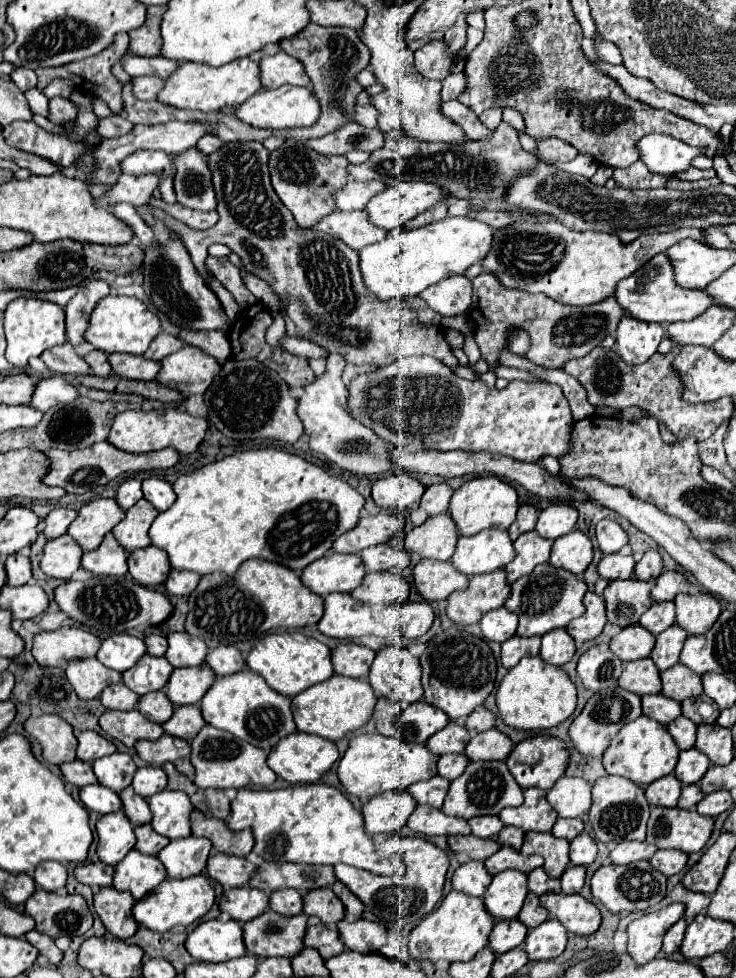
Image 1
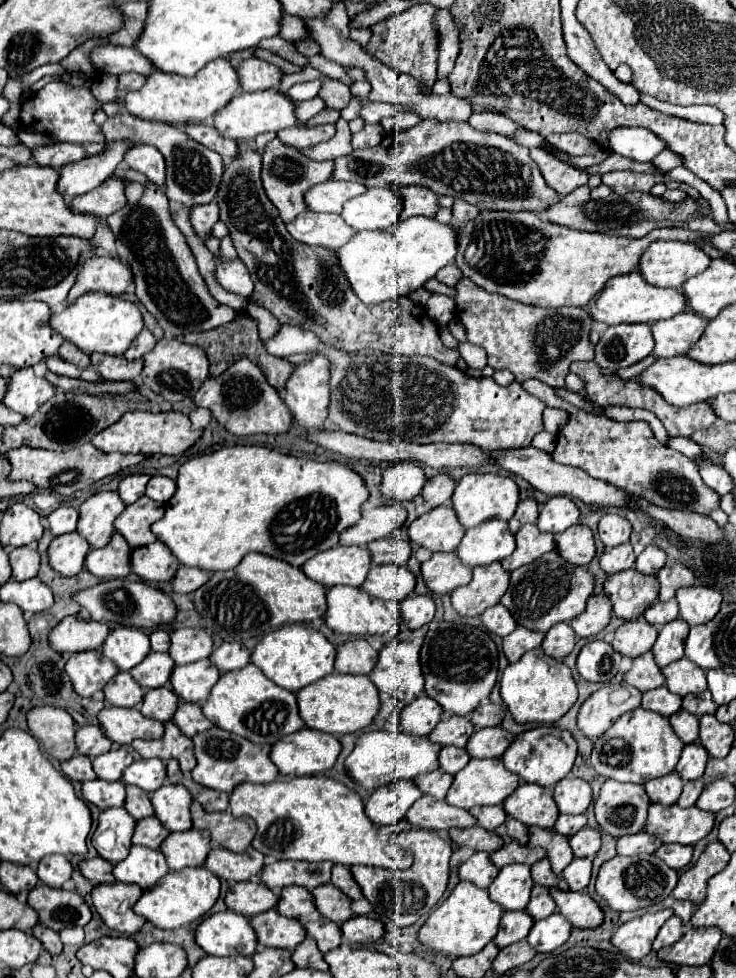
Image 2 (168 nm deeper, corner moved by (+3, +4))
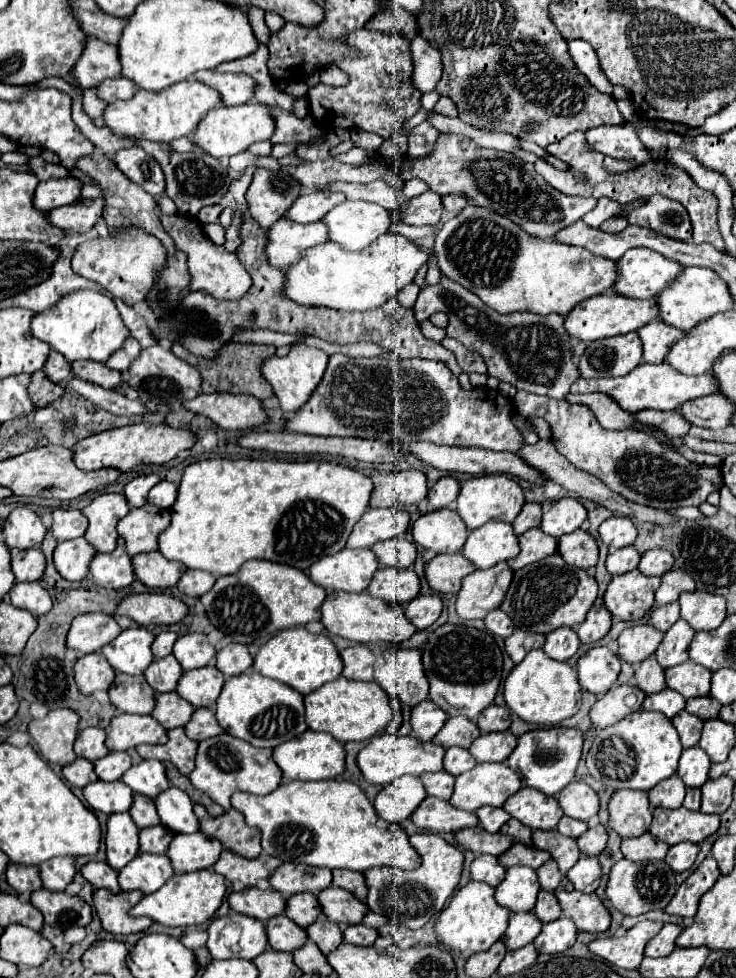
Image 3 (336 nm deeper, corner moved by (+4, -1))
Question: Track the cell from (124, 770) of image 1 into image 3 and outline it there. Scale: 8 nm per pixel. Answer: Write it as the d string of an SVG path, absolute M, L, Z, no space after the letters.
M111 751L95 761L95 773L101 781L117 781L131 767L131 757L125 751Z

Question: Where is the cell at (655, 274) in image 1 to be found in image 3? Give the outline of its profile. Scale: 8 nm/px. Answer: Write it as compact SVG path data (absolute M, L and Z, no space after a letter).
M615 291L595 295L585 299L581 305L577 305L565 319L565 325L569 329L571 337L577 337L581 341L595 341L595 339L605 339L613 335L623 335L631 331L639 331L647 323L659 319L659 305L655 299L631 299L623 297Z

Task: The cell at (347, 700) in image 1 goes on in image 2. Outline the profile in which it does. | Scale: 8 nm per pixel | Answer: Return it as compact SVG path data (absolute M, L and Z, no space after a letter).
M330 674L302 688L296 696L298 696L300 716L306 722L306 726L312 730L334 734L334 736L344 736L344 734L352 734L352 732L368 728L380 710L378 688L372 684L368 676Z

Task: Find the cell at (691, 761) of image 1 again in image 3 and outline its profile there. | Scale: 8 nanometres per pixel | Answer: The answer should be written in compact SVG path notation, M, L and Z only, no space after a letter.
M691 747L691 749L685 749L681 755L677 775L683 779L687 787L701 787L707 781L709 767L711 767L711 761L703 753L703 749Z

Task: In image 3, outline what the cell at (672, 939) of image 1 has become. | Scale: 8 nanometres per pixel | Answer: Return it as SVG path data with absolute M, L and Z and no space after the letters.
M675 923L663 925L663 929L647 943L645 955L647 957L665 957L675 949L675 939L681 933L681 927Z

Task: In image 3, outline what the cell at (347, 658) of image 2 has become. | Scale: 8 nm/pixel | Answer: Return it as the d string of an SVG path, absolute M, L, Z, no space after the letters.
M355 645L343 649L341 659L343 659L343 673L341 673L343 677L357 681L375 681L375 667L381 667L383 651L377 654L363 645Z

